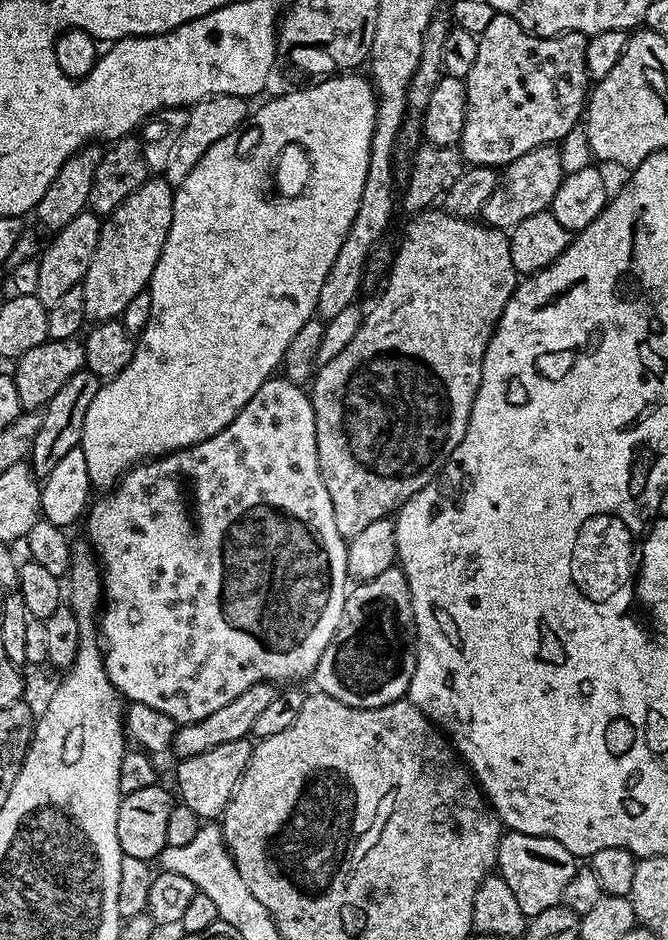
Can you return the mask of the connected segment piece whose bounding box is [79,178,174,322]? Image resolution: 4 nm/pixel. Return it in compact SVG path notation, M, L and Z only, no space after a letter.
M150 178L101 223L94 258L79 285L82 299L86 301L86 317L89 321L123 317L131 300L146 291L170 234L173 218L173 185L163 178Z

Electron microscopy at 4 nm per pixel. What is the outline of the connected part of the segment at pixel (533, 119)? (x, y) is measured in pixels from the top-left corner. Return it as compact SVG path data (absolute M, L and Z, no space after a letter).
M498 14L478 37L478 59L467 78L466 126L459 142L461 156L478 168L503 169L505 164L530 154L543 144L559 145L570 130L581 123L590 91L586 70L588 37L580 32L564 32L561 36L535 36L527 32L514 18Z

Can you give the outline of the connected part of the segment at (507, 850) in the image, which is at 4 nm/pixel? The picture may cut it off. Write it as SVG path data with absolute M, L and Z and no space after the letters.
M511 830L501 835L496 868L506 886L514 890L514 899L518 901L518 906L522 906L524 916L531 918L542 914L542 910L557 907L561 903L562 890L566 890L566 882L574 878L577 867L577 857L572 856L570 850L562 846L562 842L554 842L554 838Z

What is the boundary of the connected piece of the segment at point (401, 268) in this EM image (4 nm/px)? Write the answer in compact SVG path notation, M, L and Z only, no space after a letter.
M443 210L418 212L409 220L412 221L404 228L400 249L397 250L396 257L391 257L390 271L386 276L388 285L385 286L384 293L377 298L376 305L372 309L367 309L358 334L350 338L346 350L342 350L338 358L319 365L310 384L318 446L318 466L322 474L322 482L326 482L326 490L330 493L330 502L334 502L334 523L338 526L338 534L342 534L345 541L352 540L354 534L366 530L370 522L391 517L401 504L414 494L418 494L422 486L426 486L436 477L440 468L458 446L458 442L462 442L466 434L466 426L470 422L470 410L474 406L474 398L482 382L482 362L486 354L486 346L494 334L497 322L502 318L502 310L506 302L510 302L518 283L514 262L510 262L509 233L505 229L492 228L476 218L452 216Z

